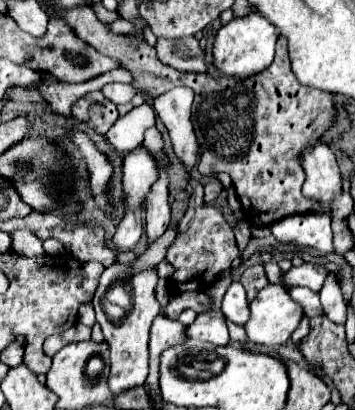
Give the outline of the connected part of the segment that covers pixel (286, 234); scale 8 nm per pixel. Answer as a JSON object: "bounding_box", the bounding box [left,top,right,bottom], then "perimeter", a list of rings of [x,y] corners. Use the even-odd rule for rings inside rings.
{"bounding_box":[270,214,334,254],"perimeter":[[[296,214],[286,216],[270,226],[270,232],[280,244],[314,248],[320,254],[334,254],[330,216],[326,214]]]}

